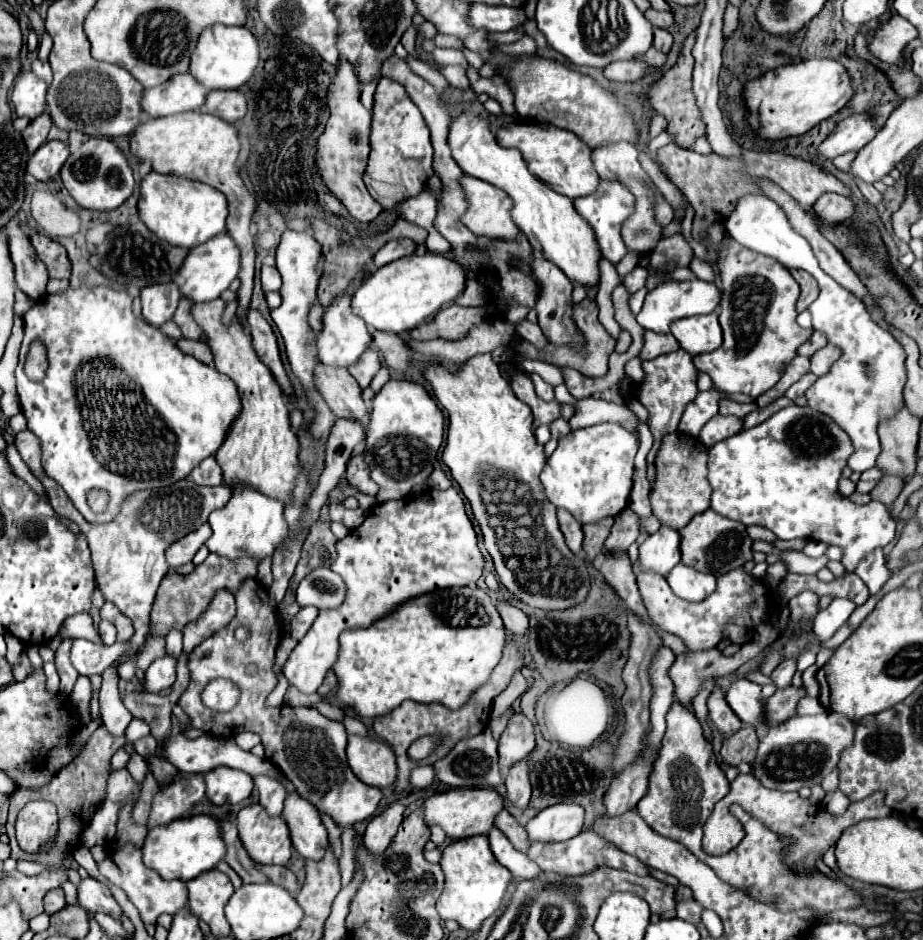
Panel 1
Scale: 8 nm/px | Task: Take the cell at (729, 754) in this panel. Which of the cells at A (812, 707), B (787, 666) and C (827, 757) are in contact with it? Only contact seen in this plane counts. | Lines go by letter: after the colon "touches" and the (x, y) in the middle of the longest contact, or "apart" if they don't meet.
A: apart
B: apart
C: touches (756, 748)

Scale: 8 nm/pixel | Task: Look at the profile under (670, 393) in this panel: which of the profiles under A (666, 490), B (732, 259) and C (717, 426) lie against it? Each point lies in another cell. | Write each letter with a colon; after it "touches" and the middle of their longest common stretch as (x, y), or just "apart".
A: touches (660, 443)
B: touches (685, 409)
C: apart

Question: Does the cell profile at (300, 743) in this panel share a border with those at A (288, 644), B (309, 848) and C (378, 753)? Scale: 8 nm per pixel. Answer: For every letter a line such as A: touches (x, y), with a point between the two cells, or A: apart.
A: touches (276, 650)
B: touches (300, 794)
C: touches (353, 771)

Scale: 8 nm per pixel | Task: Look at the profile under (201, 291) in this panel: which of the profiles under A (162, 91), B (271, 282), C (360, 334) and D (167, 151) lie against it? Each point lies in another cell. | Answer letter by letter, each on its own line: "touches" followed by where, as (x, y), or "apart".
A: apart
B: apart
C: apart
D: touches (238, 249)

